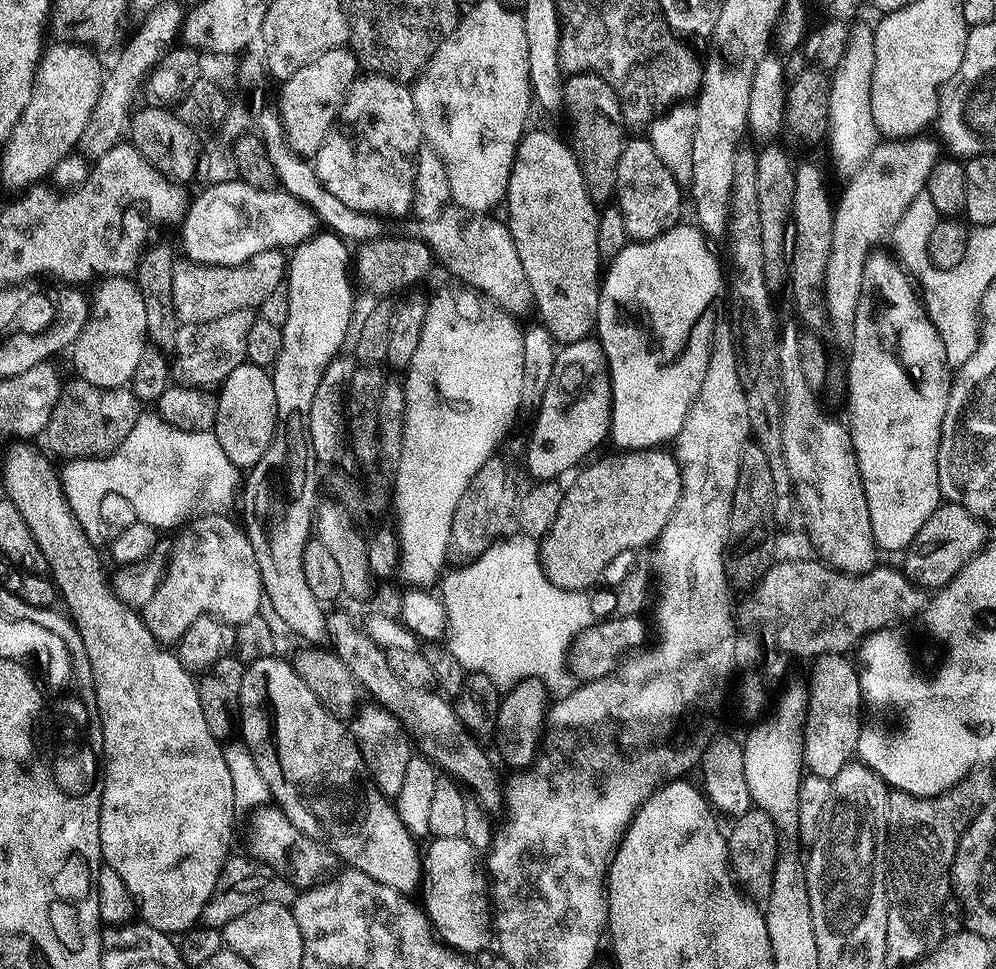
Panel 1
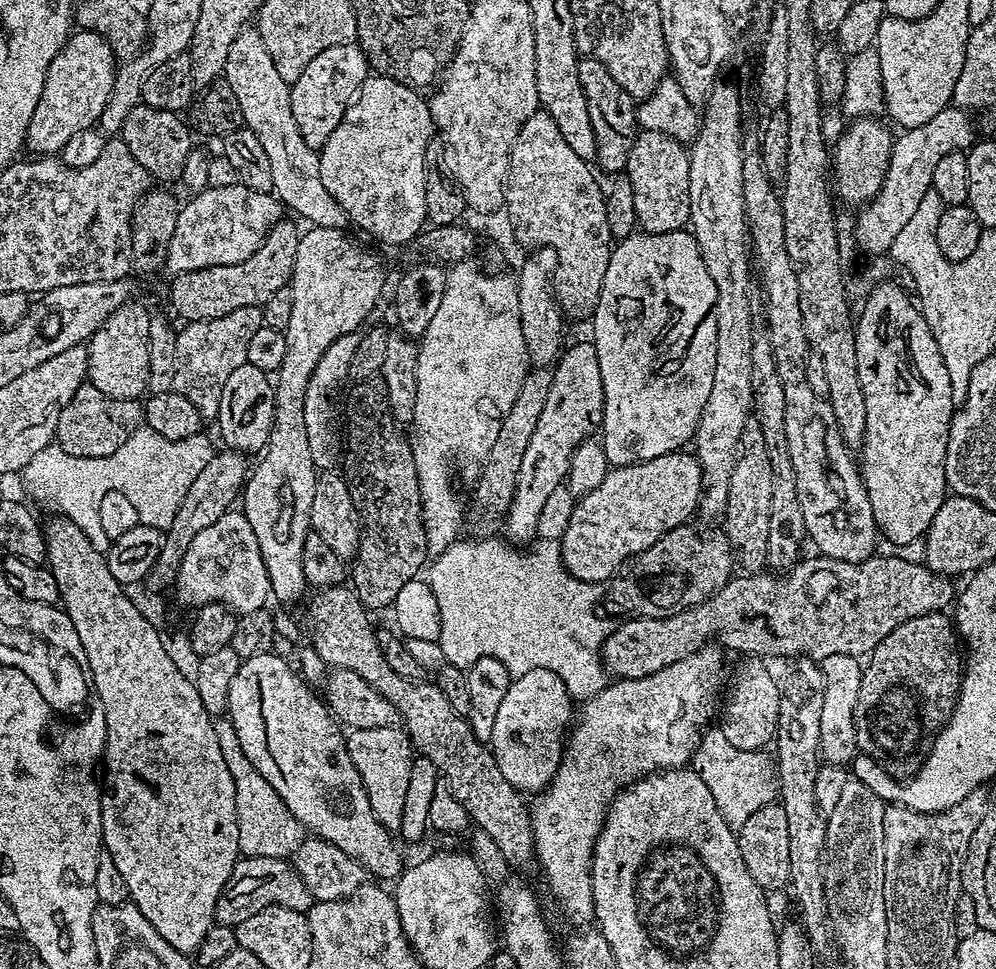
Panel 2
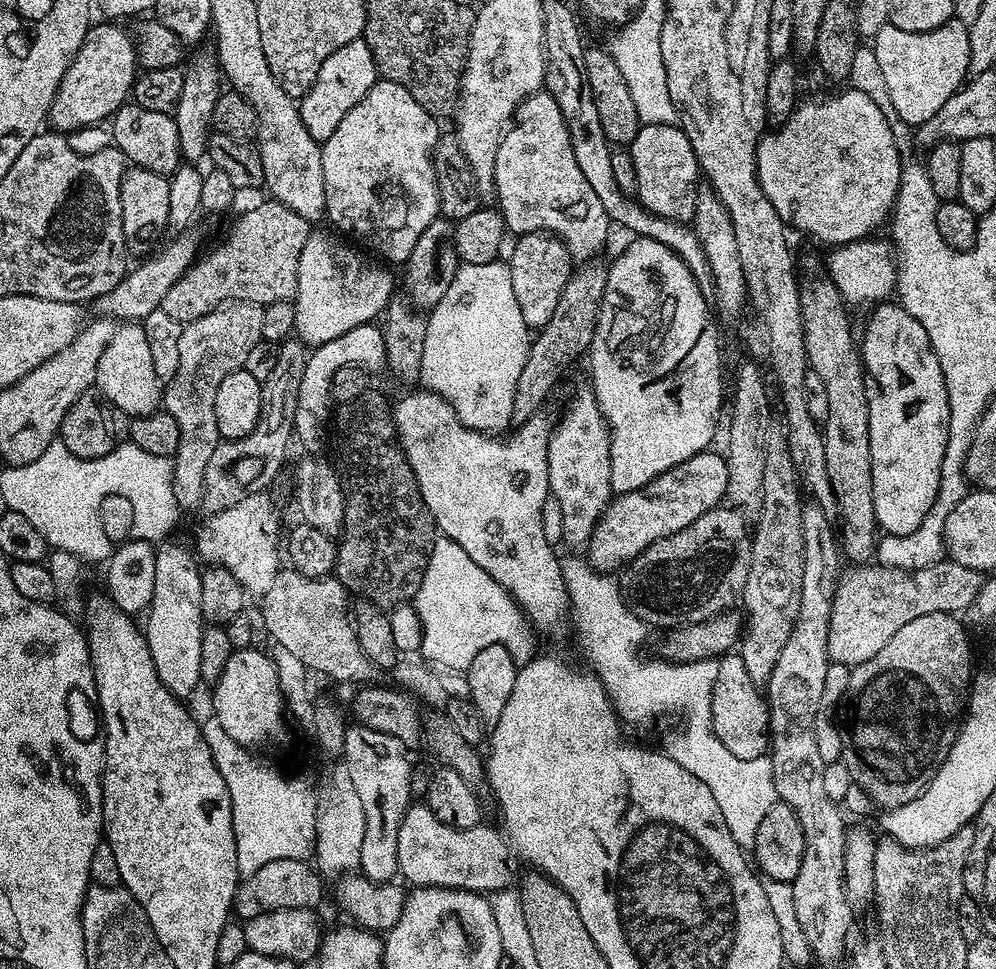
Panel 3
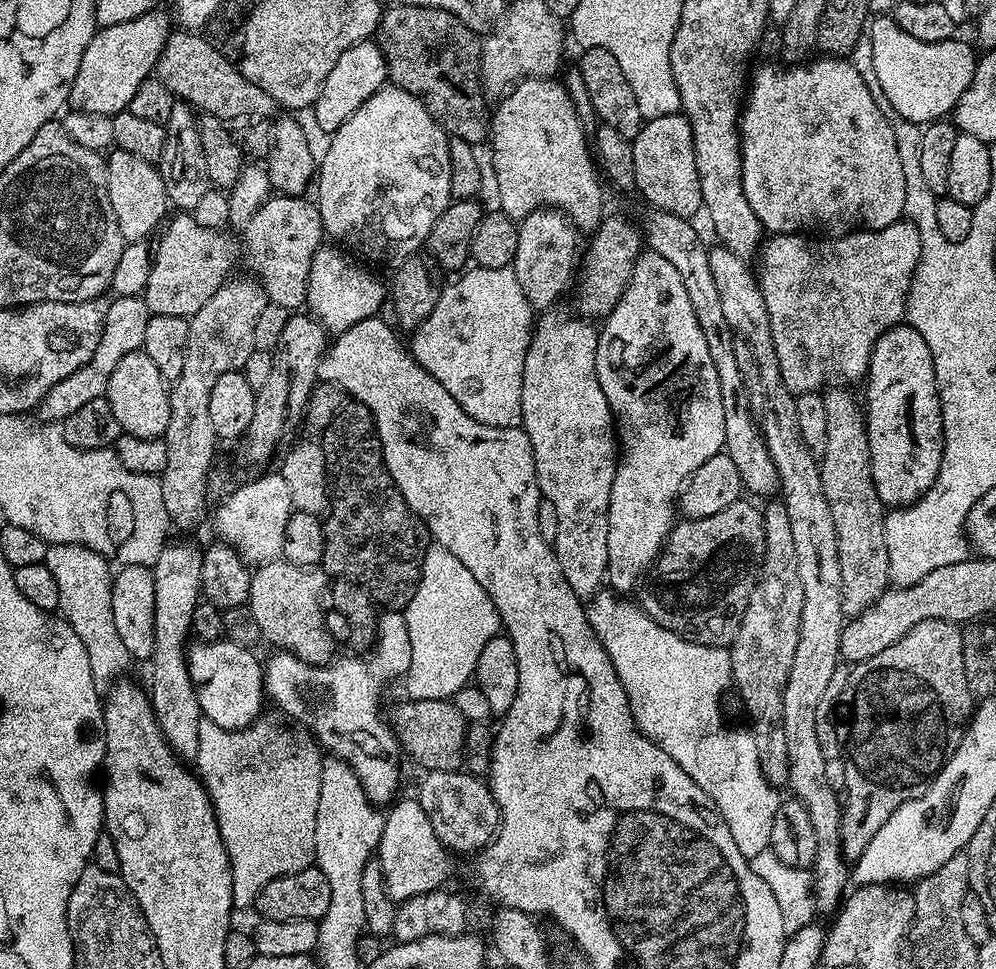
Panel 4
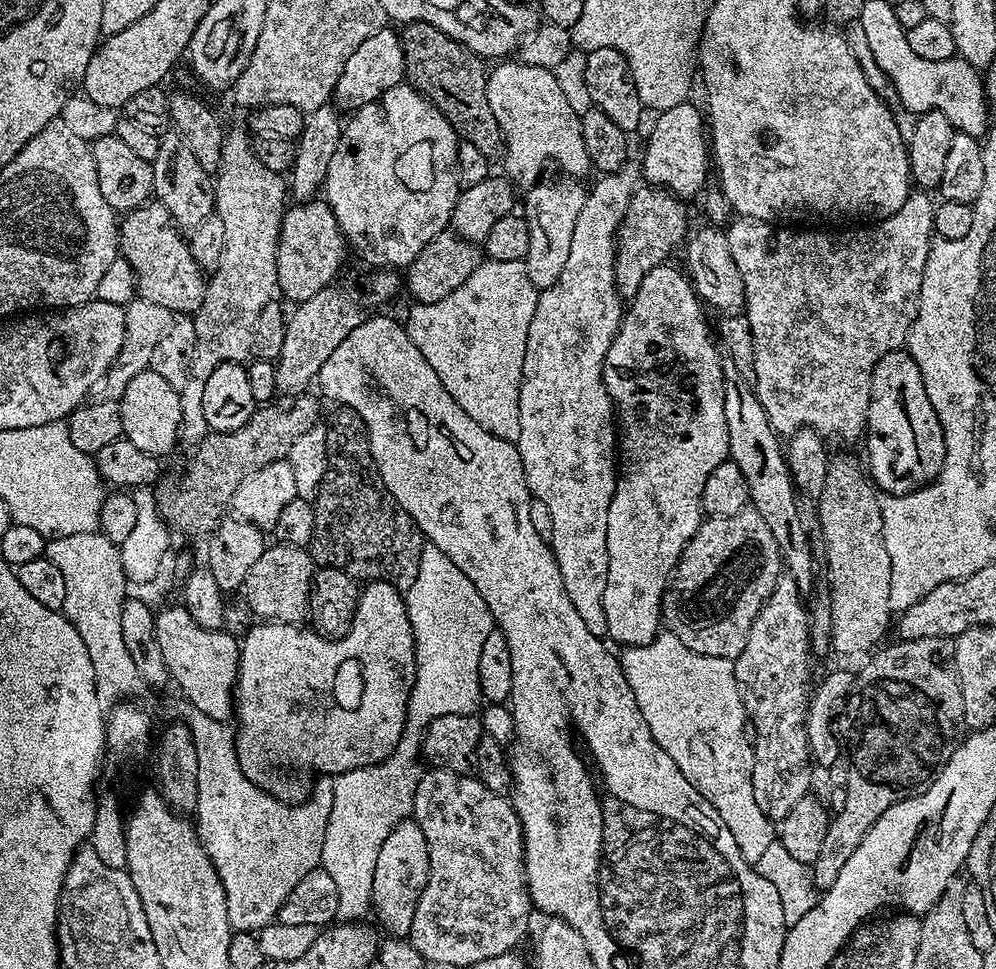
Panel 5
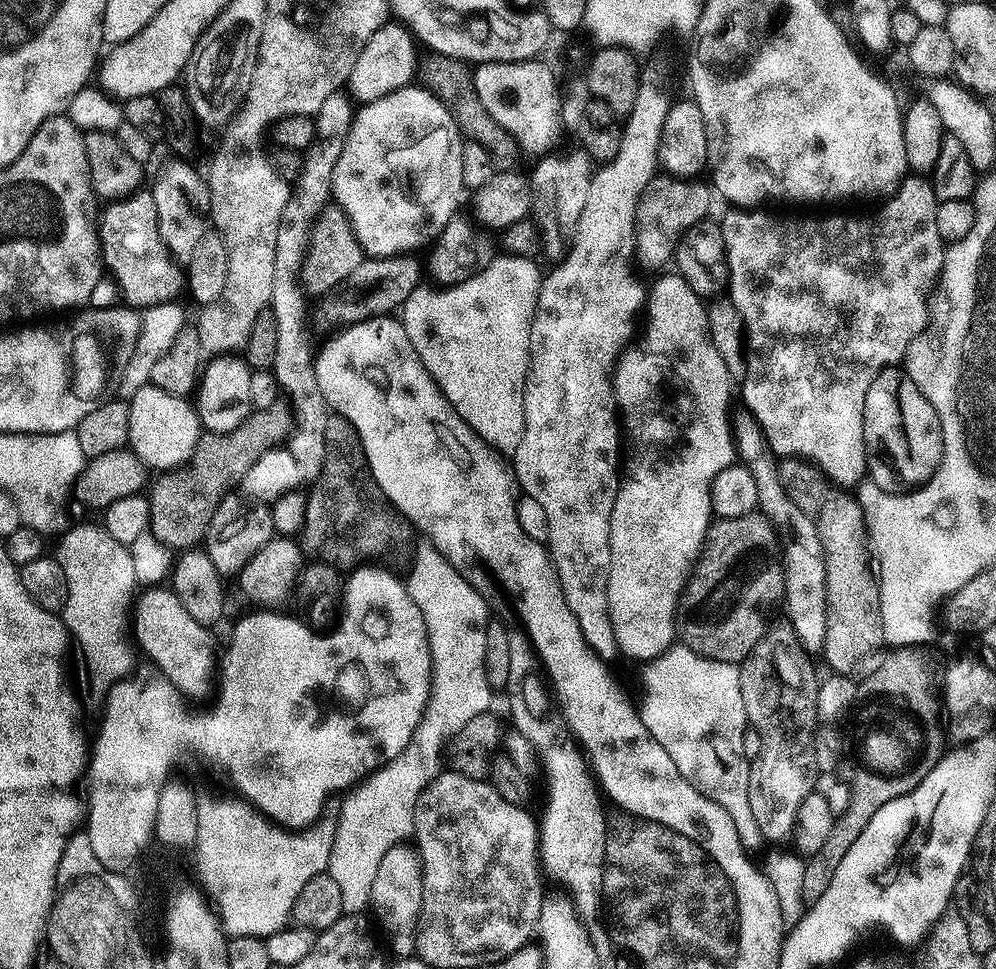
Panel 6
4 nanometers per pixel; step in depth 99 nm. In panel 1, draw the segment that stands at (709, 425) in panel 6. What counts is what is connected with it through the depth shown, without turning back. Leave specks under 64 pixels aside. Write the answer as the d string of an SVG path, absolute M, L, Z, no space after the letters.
M681 222L676 227L666 230L658 238L629 242L618 254L618 258L607 265L602 276L600 286L600 301L598 302L598 314L596 315L595 335L603 346L608 358L608 368L612 375L612 426L610 429L611 443L616 443L620 450L635 450L638 448L654 448L664 446L675 441L676 436L682 430L682 422L690 410L690 406L696 401L698 390L702 386L702 378L706 378L706 366L710 362L712 343L717 335L716 312L712 309L712 303L725 295L726 272L720 269L720 260L712 253L709 237L701 232L695 223Z

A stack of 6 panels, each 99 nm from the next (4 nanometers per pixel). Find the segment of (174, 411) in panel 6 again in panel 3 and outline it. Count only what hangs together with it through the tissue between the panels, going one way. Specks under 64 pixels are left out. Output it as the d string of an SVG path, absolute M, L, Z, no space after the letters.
M124 322L117 327L114 338L110 338L106 350L102 352L102 359L98 362L95 387L99 395L105 396L129 418L148 416L161 407L162 385L154 374L150 342L146 342L143 323Z

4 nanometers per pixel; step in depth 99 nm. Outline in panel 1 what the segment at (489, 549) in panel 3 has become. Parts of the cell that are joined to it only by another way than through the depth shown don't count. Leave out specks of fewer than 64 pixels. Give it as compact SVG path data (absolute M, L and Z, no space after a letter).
M589 338L563 345L554 358L554 370L546 386L546 398L542 400L536 426L532 430L532 442L528 446L528 472L533 481L556 480L568 472L583 456L591 457L603 440L607 441L612 426L612 375L608 358L599 339Z

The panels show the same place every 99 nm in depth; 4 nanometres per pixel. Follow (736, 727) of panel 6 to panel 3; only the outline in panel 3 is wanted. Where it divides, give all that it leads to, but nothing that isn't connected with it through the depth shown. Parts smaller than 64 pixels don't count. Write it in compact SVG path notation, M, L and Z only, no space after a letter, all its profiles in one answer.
M568 554L572 556L564 556L560 561L560 569L564 575L564 581L568 587L568 602L570 605L570 624L576 627L576 640L580 643L580 652L588 659L587 667L594 670L595 676L604 683L604 689L608 695L608 699L612 701L612 705L616 707L616 714L620 717L621 721L625 725L628 724L648 724L651 720L656 720L659 716L672 716L675 712L684 712L684 732L676 732L668 740L668 748L666 748L667 756L672 759L673 764L682 766L682 770L686 770L690 774L694 774L694 778L698 782L702 782L705 788L710 790L712 795L712 803L718 806L720 811L720 819L726 822L726 830L728 834L734 838L734 842L737 844L739 840L754 840L758 838L758 826L762 823L762 818L766 818L766 813L770 811L770 806L774 806L778 803L778 797L774 790L774 770L772 769L771 759L763 758L754 761L746 761L745 759L736 758L718 740L715 736L715 732L712 729L711 722L711 688L714 686L714 680L718 675L718 666L715 659L709 658L707 660L691 660L688 664L677 664L670 660L663 658L655 658L656 660L647 660L646 657L640 656L640 647L644 644L644 639L647 638L650 633L650 628L643 621L639 620L638 617L631 612L628 605L625 603L624 596L621 592L621 581L617 579L615 575L605 574L603 572L596 571L591 564L585 562L583 559L578 560L577 555Z

